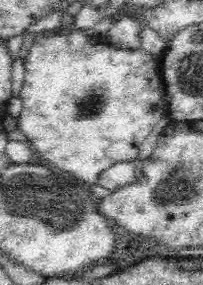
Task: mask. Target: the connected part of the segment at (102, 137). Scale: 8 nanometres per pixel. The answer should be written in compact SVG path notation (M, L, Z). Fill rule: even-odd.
M56 29L44 33L37 33L34 42L29 46L27 56L24 58L25 80L19 98L23 103L23 110L19 118L20 132L23 132L28 139L27 144L36 154L40 163L49 165L63 175L71 177L75 181L84 182L89 186L97 184L100 173L116 163L134 161L139 154L140 146L151 134L152 128L169 116L165 102L165 83L161 76L161 61L159 57L151 55L145 50L124 50L108 43L96 43L91 36L86 36L82 29L70 30L69 34L56 32Z

